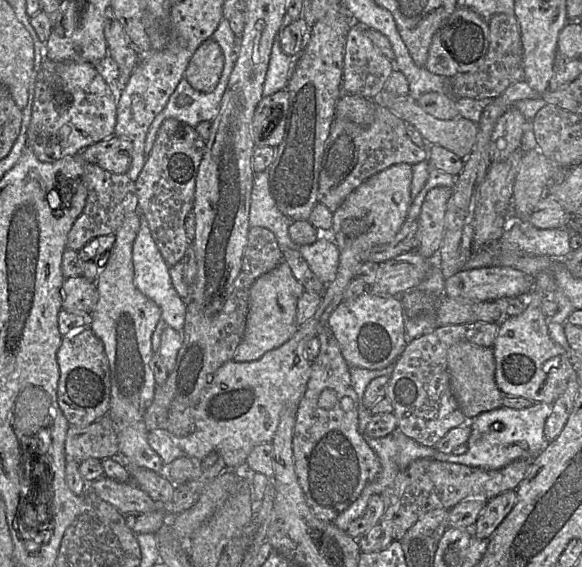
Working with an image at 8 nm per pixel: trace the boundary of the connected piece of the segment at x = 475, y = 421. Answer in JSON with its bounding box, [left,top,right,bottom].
[392,402,552,471]

